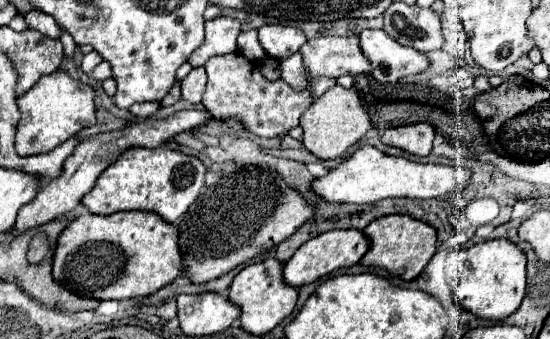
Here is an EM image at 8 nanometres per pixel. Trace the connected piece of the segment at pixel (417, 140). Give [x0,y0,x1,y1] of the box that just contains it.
[382,122,436,156]

